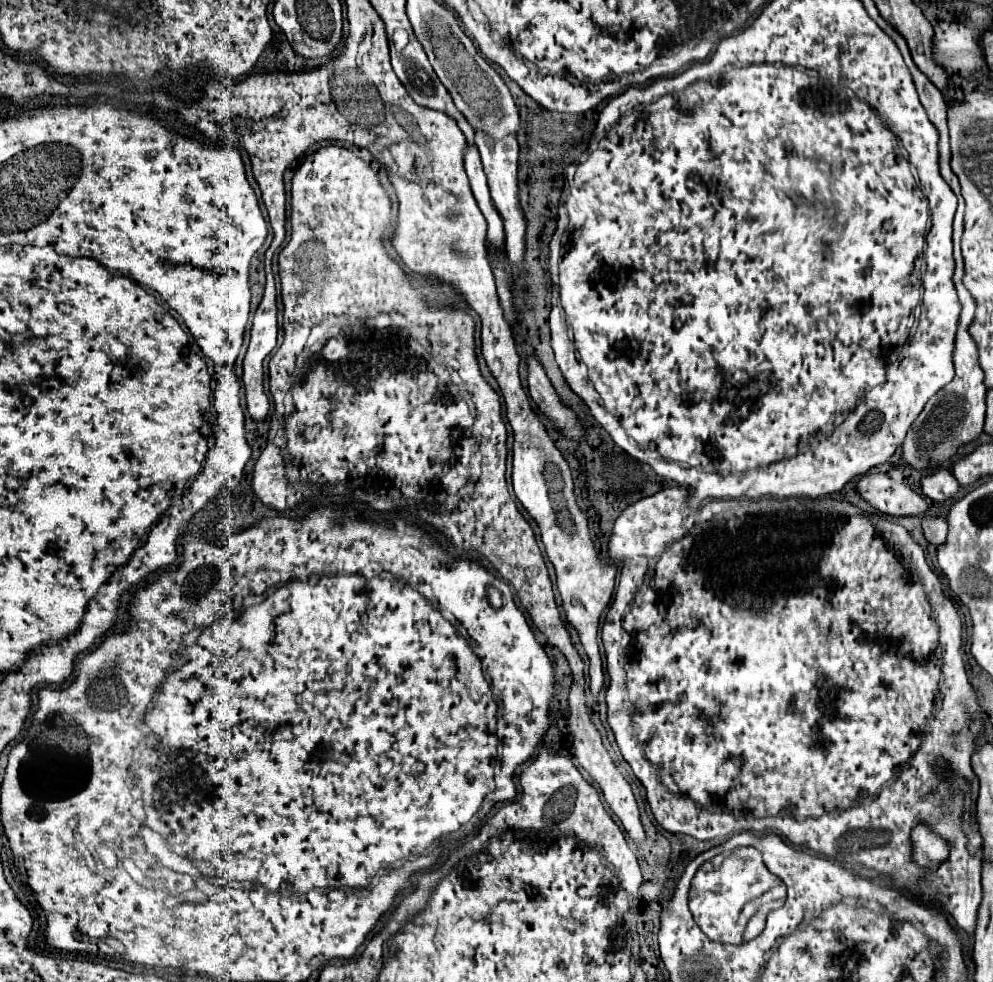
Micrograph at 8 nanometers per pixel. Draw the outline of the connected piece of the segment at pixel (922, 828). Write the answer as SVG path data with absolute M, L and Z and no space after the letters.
M919 823L911 831L911 857L919 867L937 869L951 851L951 843L937 835L929 825Z

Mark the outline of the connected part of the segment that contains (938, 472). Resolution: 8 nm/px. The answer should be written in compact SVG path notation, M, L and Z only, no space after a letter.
M935 469L931 475L925 475L921 479L921 491L925 497L933 499L933 501L945 501L951 499L959 489L957 479L953 477L953 473L949 469Z

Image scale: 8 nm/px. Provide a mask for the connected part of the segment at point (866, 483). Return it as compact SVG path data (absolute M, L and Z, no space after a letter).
M883 473L865 475L863 479L859 479L857 491L881 513L899 517L899 515L921 515L927 511L927 501L921 495L917 495L909 487L893 481Z

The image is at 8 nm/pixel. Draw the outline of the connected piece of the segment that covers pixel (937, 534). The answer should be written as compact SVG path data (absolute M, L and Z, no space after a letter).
M923 515L921 519L921 527L925 533L925 539L933 545L941 545L945 543L947 537L947 521L943 517L937 515Z

